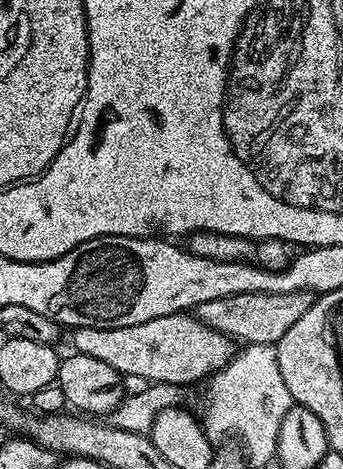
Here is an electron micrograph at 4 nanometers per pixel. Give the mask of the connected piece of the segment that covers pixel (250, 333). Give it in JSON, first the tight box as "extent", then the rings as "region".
{"extent":[194,291,314,345],"region":[[[295,291],[294,293],[238,293],[230,297],[217,297],[214,301],[202,301],[194,309],[196,318],[201,319],[210,329],[218,329],[218,333],[227,335],[229,339],[240,345],[252,343],[271,343],[284,336],[286,329],[310,309],[314,298],[311,291]]]}

